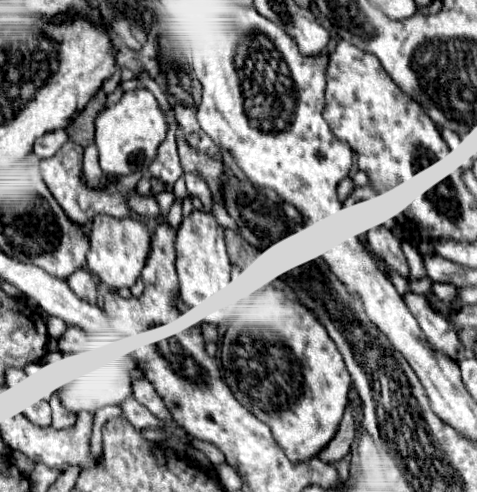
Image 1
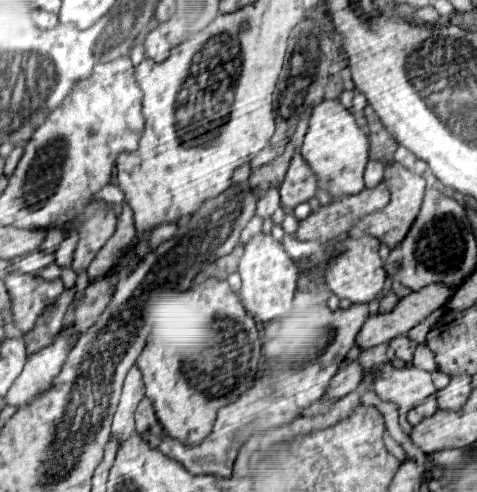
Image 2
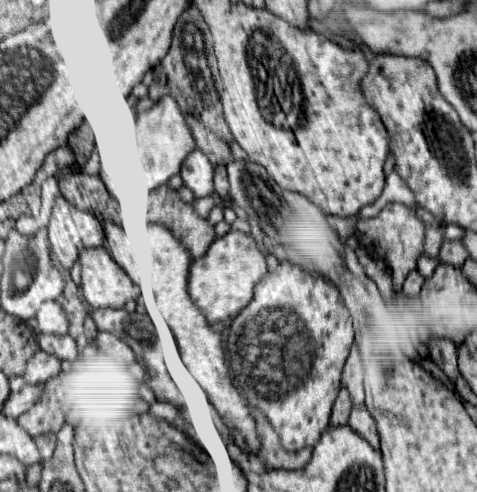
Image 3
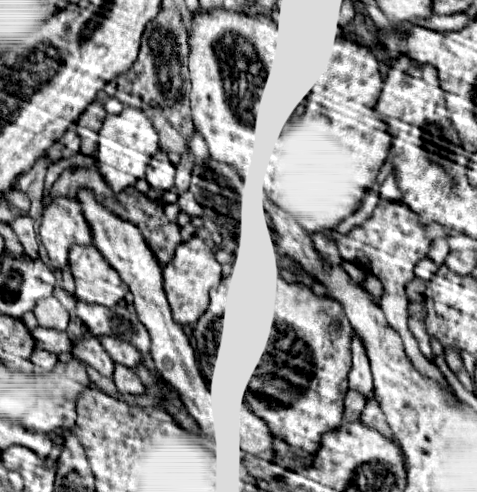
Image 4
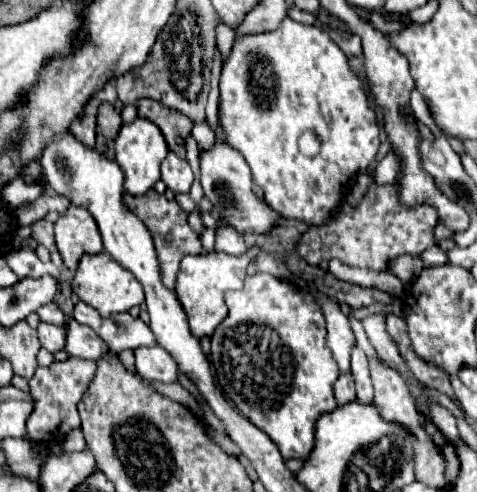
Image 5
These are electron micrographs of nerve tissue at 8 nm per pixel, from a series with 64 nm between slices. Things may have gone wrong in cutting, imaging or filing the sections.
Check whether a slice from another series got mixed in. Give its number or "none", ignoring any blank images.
none

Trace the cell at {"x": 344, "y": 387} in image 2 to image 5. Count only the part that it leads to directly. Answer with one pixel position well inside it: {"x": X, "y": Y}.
{"x": 82, "y": 343}

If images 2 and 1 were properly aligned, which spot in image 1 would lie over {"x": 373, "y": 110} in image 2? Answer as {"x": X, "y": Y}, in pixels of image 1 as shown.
{"x": 95, "y": 97}

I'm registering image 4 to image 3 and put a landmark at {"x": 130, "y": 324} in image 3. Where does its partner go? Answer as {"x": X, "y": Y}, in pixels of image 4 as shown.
{"x": 121, "y": 320}

